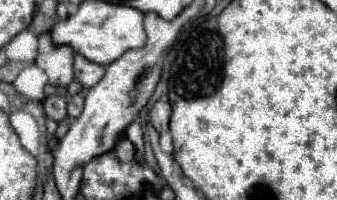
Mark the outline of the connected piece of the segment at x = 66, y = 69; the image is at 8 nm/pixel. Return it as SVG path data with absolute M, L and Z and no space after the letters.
M49 32L39 36L39 56L35 62L49 78L51 86L73 82L73 52L69 46L55 46Z

